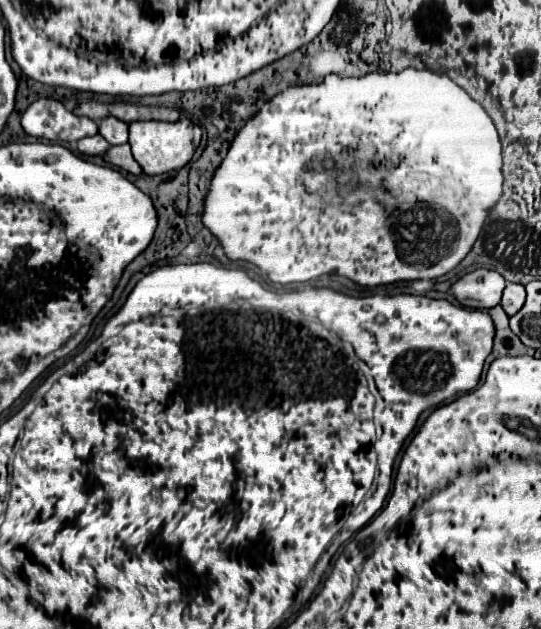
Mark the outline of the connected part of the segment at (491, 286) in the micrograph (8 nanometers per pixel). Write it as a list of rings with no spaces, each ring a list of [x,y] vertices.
[[[476,268],[452,284],[452,294],[466,308],[492,308],[500,304],[506,280],[496,270]]]

